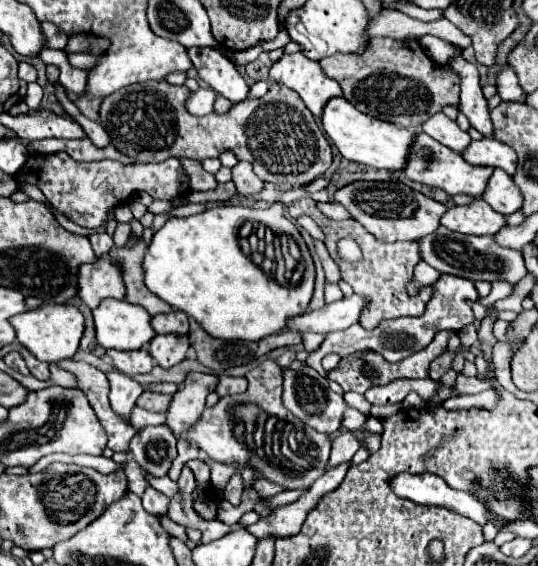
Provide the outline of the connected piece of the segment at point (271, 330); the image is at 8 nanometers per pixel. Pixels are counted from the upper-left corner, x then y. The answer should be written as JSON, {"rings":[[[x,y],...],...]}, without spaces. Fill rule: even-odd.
{"rings":[[[216,206],[202,214],[188,218],[170,218],[158,232],[146,250],[144,256],[144,282],[158,298],[174,306],[176,310],[186,312],[196,318],[196,322],[216,338],[234,338],[258,342],[266,336],[286,330],[290,318],[296,318],[308,310],[310,298],[314,292],[315,266],[309,249],[300,232],[291,235],[299,246],[302,260],[298,270],[302,270],[302,280],[292,286],[292,282],[278,282],[274,278],[276,268],[276,250],[266,244],[266,214],[268,210],[254,210],[244,206]],[[244,244],[254,244],[248,252]]]}

